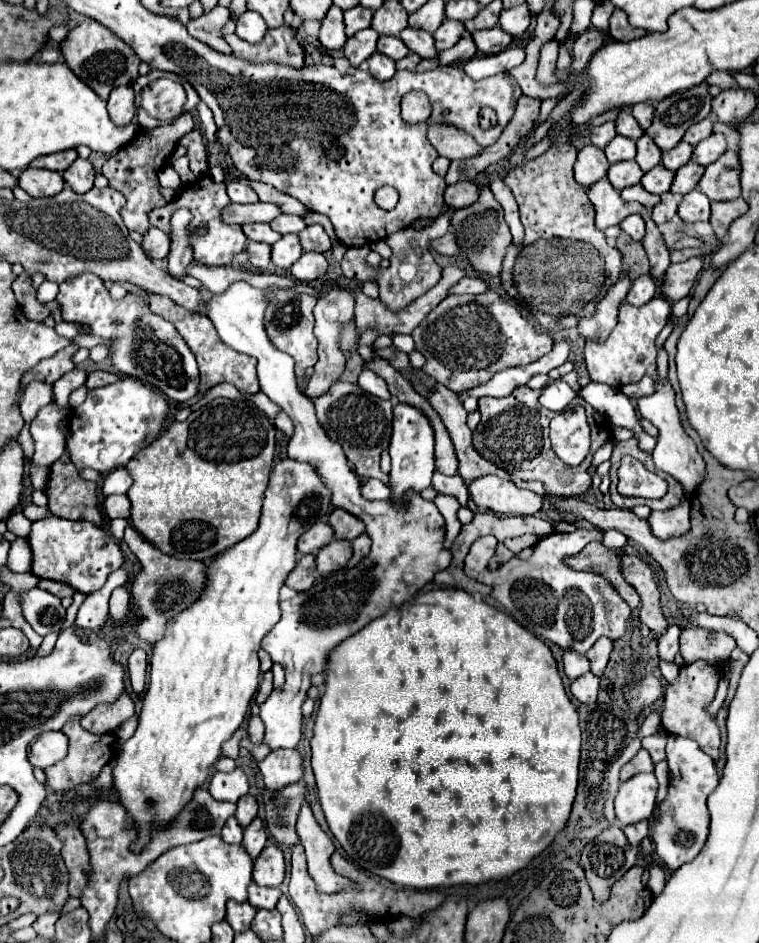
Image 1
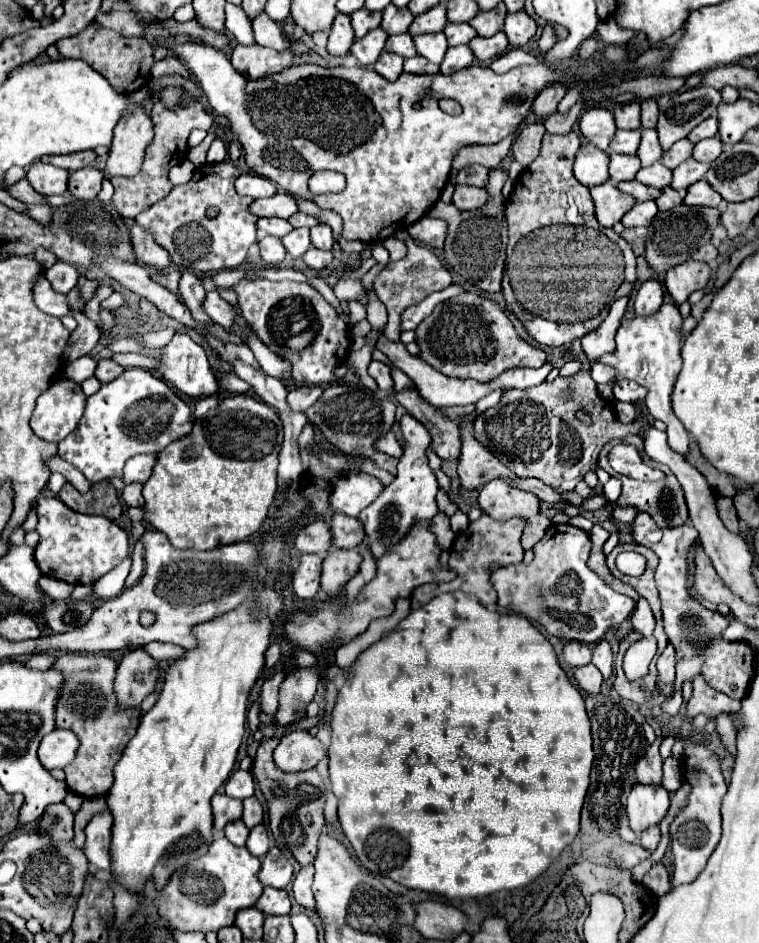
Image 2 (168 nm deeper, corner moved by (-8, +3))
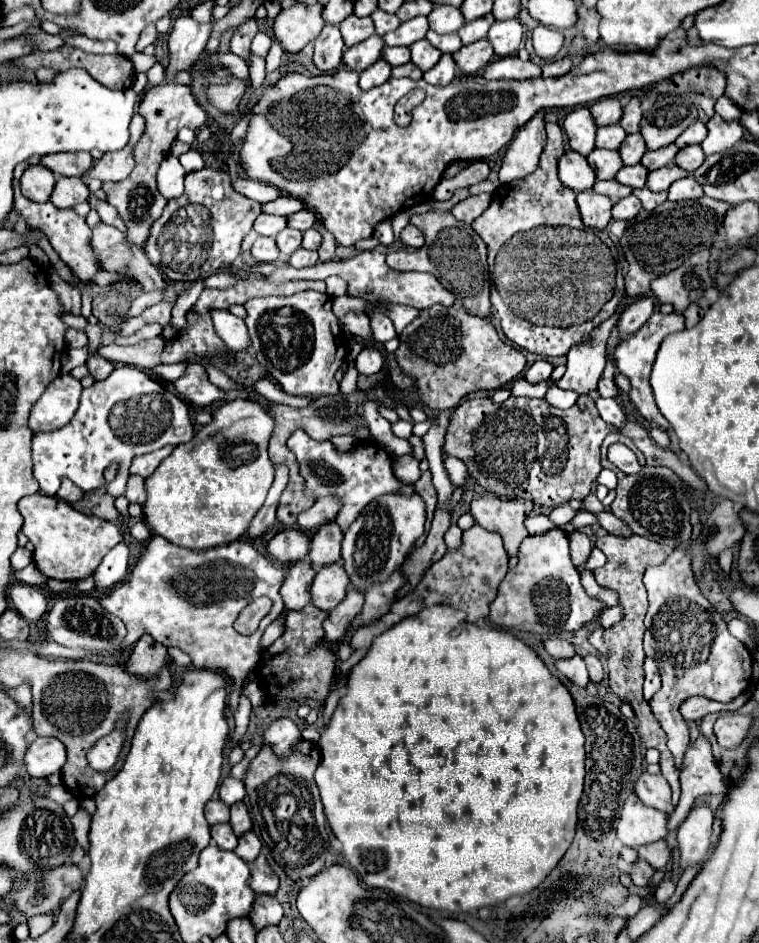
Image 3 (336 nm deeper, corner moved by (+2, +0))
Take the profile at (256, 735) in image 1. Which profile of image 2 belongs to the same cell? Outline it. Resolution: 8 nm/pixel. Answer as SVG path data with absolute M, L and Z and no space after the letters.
M269 738L269 740L261 742L255 762L253 762L253 776L257 778L259 788L267 800L271 834L273 834L275 842L285 846L301 866L309 866L309 864L313 864L313 860L317 856L317 842L325 830L323 778L319 776L317 768L303 770L303 774L301 772L299 774L281 772L273 762L273 750L277 744L279 744L279 738Z

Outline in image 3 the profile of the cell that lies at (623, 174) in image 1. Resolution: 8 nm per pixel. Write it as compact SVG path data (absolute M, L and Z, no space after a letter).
M593 149L587 155L589 165L595 169L597 179L615 179L617 171L623 167L623 161L617 151L607 151L607 149Z

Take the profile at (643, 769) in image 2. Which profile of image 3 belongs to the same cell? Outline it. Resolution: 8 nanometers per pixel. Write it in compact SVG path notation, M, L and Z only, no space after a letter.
M647 771L641 773L641 777L635 783L635 793L649 807L655 807L663 813L673 811L671 789L669 789L669 783L665 781L663 775L649 775Z

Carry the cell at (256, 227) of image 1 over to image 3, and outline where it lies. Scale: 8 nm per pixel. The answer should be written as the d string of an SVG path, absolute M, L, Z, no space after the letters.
M261 213L257 219L255 219L255 225L253 229L259 233L259 235L269 235L269 237L275 237L279 231L283 231L287 227L287 219L285 217L277 217L277 215L265 215Z

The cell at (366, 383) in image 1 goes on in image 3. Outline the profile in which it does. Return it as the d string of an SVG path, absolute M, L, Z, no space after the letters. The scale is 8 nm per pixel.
M365 347L359 353L359 357L355 359L355 365L357 365L357 371L361 375L369 377L369 375L375 375L375 373L379 373L383 369L385 357L383 357L383 353L377 347Z

